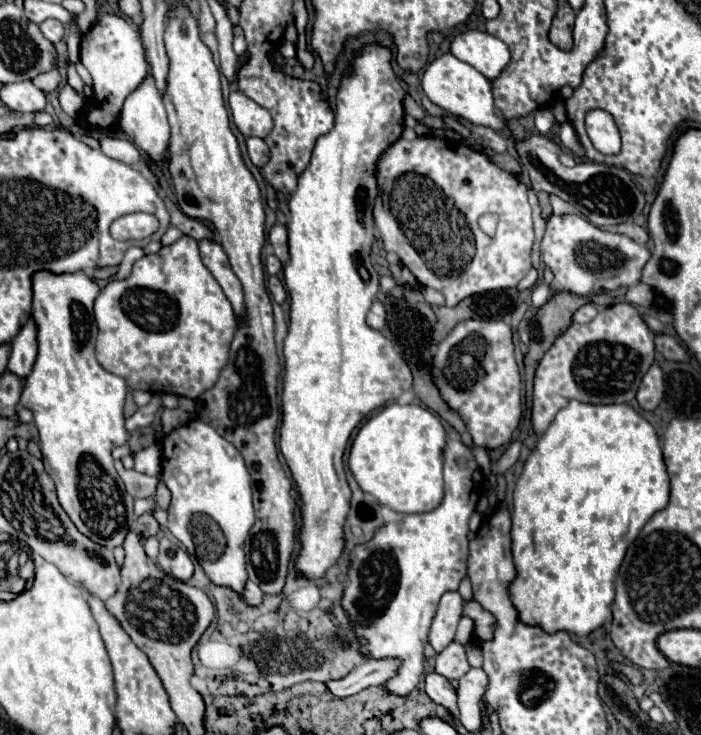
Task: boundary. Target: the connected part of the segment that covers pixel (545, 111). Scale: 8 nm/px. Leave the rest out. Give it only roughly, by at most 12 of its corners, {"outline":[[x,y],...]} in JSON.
{"outline":[[550,108],[536,112],[536,130],[548,134],[556,120]]}

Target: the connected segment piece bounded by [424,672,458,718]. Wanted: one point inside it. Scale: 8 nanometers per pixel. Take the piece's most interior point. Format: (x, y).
(439, 688)

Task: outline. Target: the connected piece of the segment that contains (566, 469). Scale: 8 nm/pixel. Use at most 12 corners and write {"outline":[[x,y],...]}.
{"outline":[[570,400],[514,486],[510,596],[586,636],[670,498],[654,426]]}

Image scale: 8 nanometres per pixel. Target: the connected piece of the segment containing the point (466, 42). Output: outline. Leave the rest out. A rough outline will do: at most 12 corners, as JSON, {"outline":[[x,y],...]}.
{"outline":[[480,30],[456,34],[450,52],[488,80],[510,60],[506,44]]}

